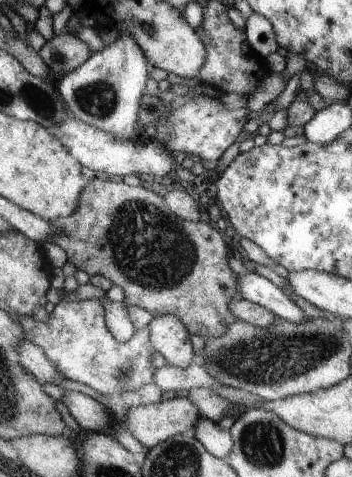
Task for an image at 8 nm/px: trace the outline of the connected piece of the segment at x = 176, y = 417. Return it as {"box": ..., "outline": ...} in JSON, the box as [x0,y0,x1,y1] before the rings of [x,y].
{"box":[128,397,202,449],"outline":[[[187,397],[166,399],[157,405],[140,405],[128,410],[128,427],[143,446],[151,449],[170,437],[194,431],[202,419],[200,409]]]}

